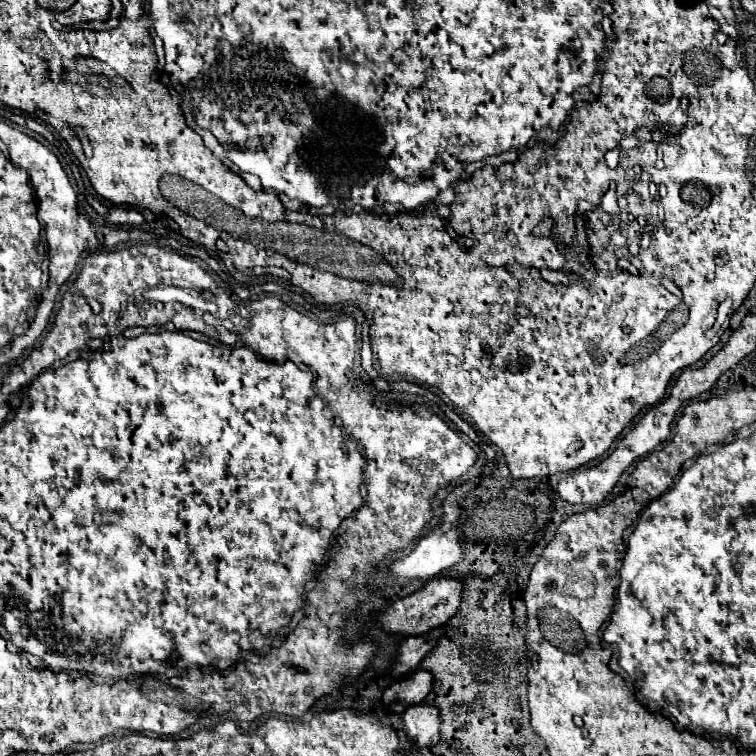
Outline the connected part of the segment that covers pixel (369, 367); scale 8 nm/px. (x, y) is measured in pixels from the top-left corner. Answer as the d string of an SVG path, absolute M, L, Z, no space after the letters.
M363 339L363 343L361 343L361 365L369 377L372 379L378 377L377 371L373 369L373 353L369 347L369 339Z

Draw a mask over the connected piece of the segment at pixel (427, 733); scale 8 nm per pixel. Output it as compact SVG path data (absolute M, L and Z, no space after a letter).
M429 705L409 707L403 715L403 731L417 747L433 747L439 743L439 713Z

